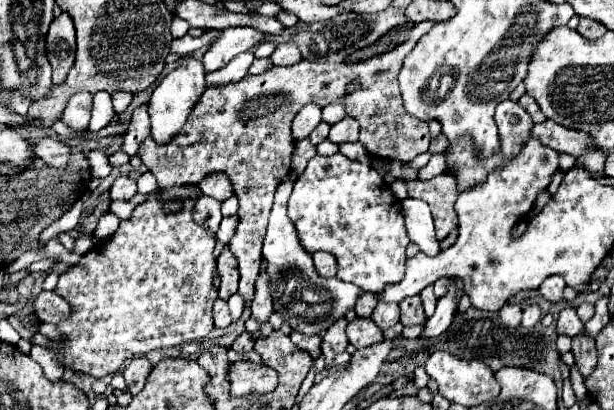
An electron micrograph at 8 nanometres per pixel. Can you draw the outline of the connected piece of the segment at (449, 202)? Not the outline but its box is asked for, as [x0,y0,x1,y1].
[407,172,457,240]

